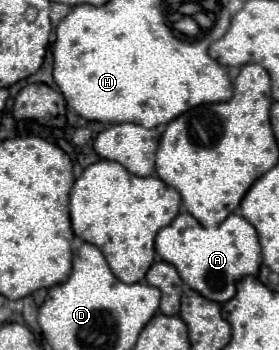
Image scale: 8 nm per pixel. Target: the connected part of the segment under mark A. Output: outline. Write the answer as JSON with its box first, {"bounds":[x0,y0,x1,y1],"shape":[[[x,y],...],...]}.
{"bounds":[154,214,262,304],"shape":[[[178,214],[166,228],[162,228],[158,232],[154,248],[162,256],[164,262],[172,264],[178,270],[180,278],[192,290],[196,290],[206,300],[212,300],[212,302],[218,302],[218,304],[228,302],[236,294],[236,282],[240,278],[244,278],[244,276],[256,276],[262,264],[261,247],[260,242],[258,242],[257,232],[252,228],[252,224],[248,224],[248,220],[244,220],[240,214],[230,214],[216,228],[204,228],[204,226],[200,226],[200,222],[194,216]]]}

